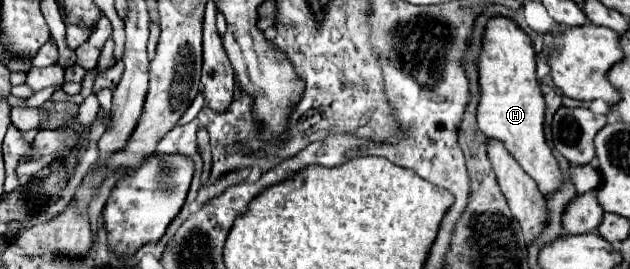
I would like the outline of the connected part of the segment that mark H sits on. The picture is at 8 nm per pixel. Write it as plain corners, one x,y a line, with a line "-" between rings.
493,16
483,32
481,50
477,58
481,100
477,106
479,130
501,140
521,168
537,182
543,194
561,186
561,172
543,134
545,96
535,74
535,50
531,38
507,16

